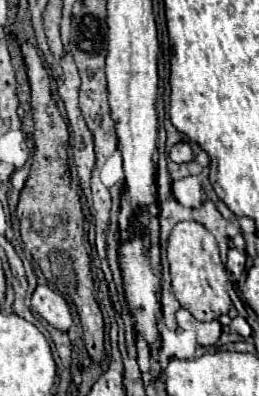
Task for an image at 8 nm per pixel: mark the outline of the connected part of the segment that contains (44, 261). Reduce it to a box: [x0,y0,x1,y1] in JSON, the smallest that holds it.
[17,44,105,362]

